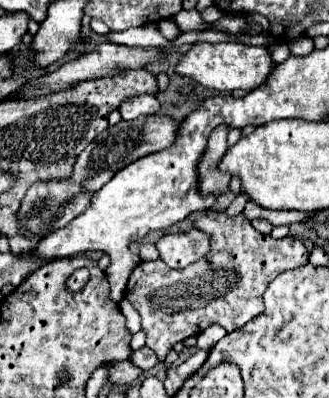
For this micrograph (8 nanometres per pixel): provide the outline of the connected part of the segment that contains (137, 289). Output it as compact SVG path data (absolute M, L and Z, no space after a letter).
M203 211L195 221L195 229L203 231L211 239L211 249L209 255L203 257L203 261L195 261L193 265L173 271L169 269L163 261L147 261L139 263L127 283L125 295L127 299L135 305L143 319L143 331L147 333L149 339L149 349L155 351L155 355L161 361L161 353L169 349L169 343L179 343L183 341L183 335L187 335L187 325L189 325L189 309L193 309L193 323L219 323L223 325L229 333L235 329L241 329L247 321L263 313L263 293L267 291L269 283L283 271L295 269L299 265L305 265L309 261L309 251L303 245L301 239L293 237L283 237L283 239L273 239L271 235L261 235L259 231L253 229L253 225L245 219L243 213L229 217L227 213L217 213L217 211Z

